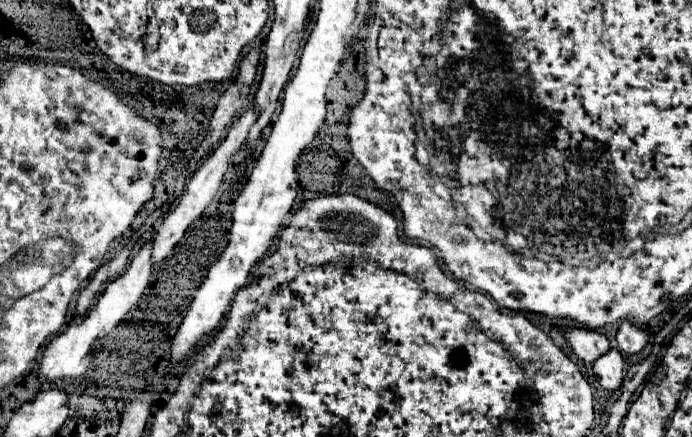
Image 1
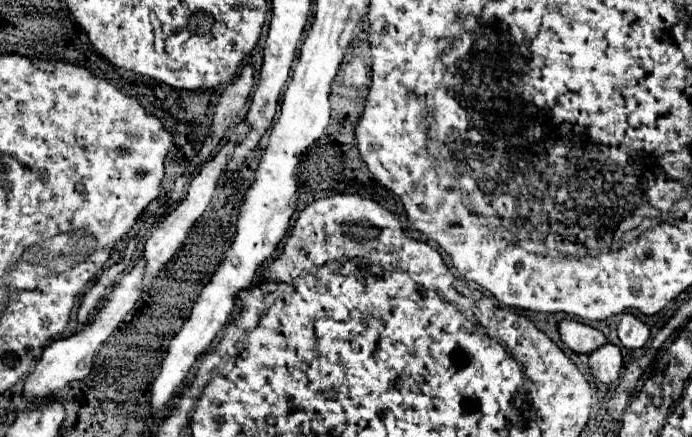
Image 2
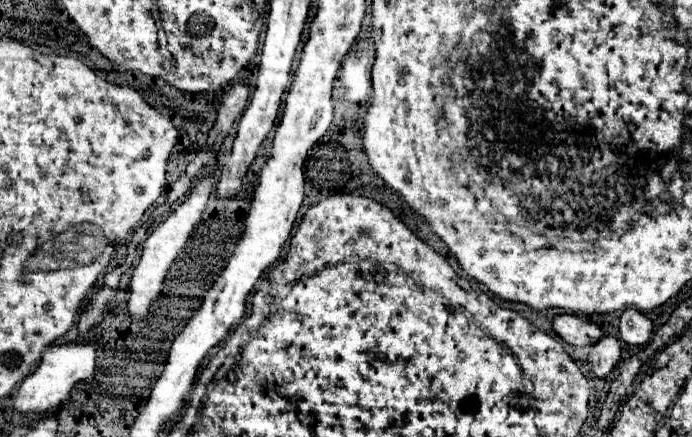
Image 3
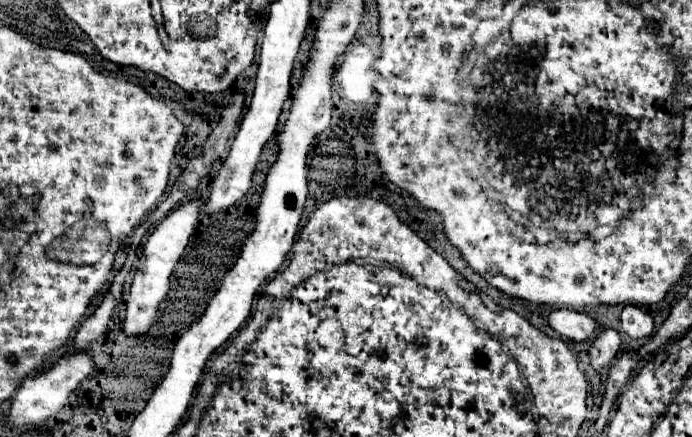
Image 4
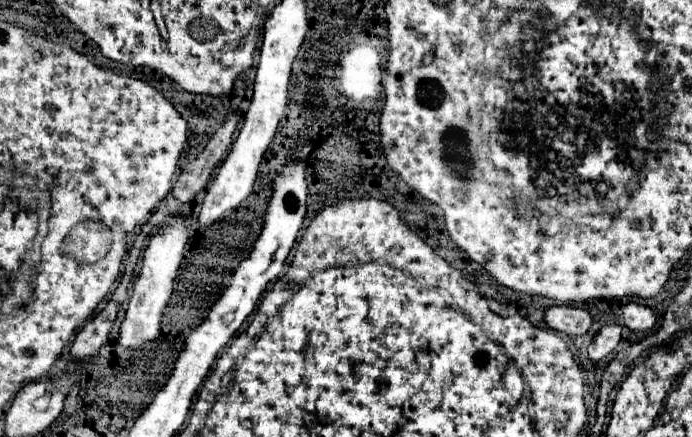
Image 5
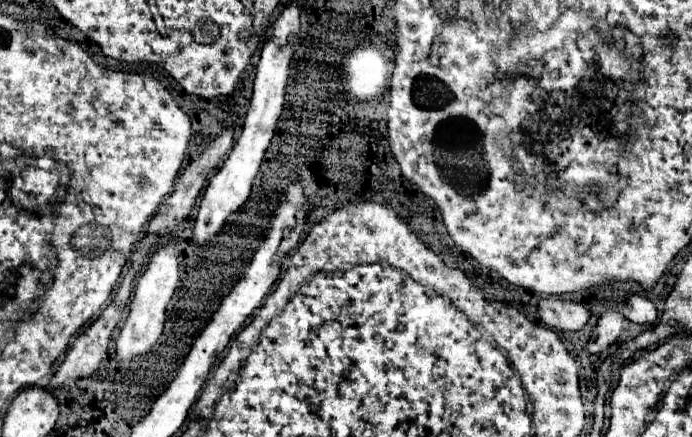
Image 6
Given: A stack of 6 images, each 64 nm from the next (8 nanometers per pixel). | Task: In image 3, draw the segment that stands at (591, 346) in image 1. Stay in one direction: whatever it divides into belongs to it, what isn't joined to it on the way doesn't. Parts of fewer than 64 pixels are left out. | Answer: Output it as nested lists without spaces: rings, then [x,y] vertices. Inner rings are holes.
[[[556,314],[552,320],[554,332],[572,346],[586,346],[602,338],[602,330],[584,316]]]

